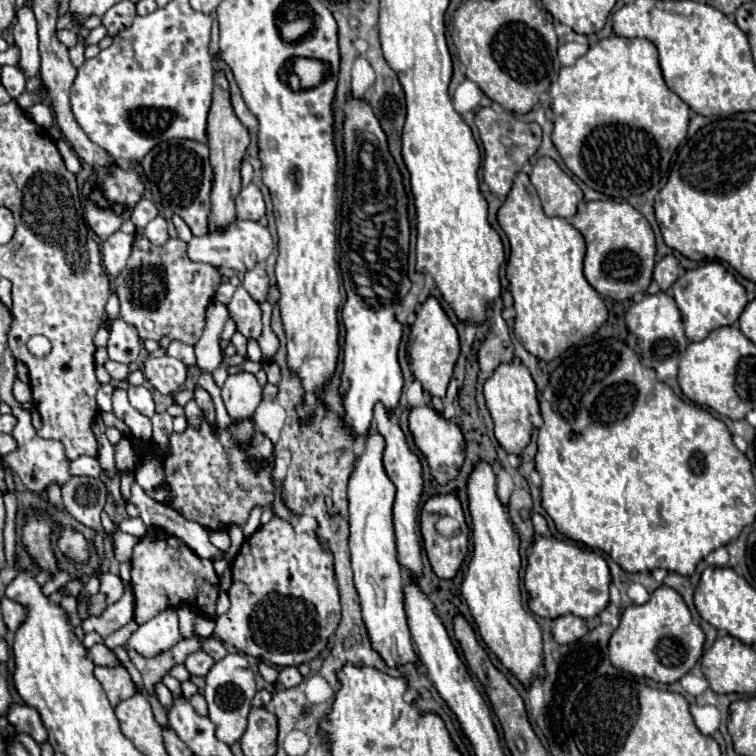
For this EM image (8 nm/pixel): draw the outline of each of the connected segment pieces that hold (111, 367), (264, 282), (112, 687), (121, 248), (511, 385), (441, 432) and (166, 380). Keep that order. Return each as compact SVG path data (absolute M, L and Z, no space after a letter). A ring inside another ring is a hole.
M107 362L105 364L105 368L107 368L107 372L109 372L109 376L111 378L115 378L115 380L123 380L123 378L127 378L129 376L129 370L127 370L127 366L125 364L119 364L119 362Z
M257 264L253 270L249 270L243 278L243 288L251 294L251 298L255 302L265 302L267 298L267 290L269 290L269 278L265 274L265 266Z
M95 668L95 678L101 682L113 708L117 708L119 702L135 696L137 692L125 668Z
M115 232L103 242L101 256L103 256L103 266L109 275L117 276L117 272L121 272L121 268L129 258L131 244L133 244L133 236L123 232Z
M501 364L495 374L485 382L487 408L495 422L495 438L507 454L521 454L531 440L531 414L541 414L537 397L537 387L529 370L523 364Z
M415 406L409 412L409 428L415 438L415 444L425 454L431 474L437 478L439 484L447 484L453 480L463 464L463 450L465 450L465 438L455 420L445 418L441 412L429 408L429 406Z
M171 356L147 358L143 374L161 394L177 394L185 384L187 366Z

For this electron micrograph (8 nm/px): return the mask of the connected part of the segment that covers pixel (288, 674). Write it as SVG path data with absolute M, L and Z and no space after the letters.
M289 666L289 668L281 668L279 678L273 686L275 686L275 690L287 690L287 688L297 686L301 680L303 680L303 676L299 674L299 670L295 666Z

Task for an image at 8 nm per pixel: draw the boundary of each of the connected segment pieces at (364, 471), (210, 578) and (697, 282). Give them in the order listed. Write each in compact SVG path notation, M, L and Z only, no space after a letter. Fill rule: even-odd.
M371 430L365 438L365 450L353 462L353 472L349 478L349 548L351 566L355 576L355 588L361 598L363 620L373 640L373 648L383 656L387 666L399 666L415 662L417 654L411 644L411 634L407 628L407 618L403 610L403 584L405 576L401 564L397 562L395 534L391 508L395 500L395 486L383 468L385 440L377 430Z
M159 532L155 538L143 538L131 558L131 586L135 594L135 622L145 624L167 606L181 606L183 602L201 608L215 618L215 600L219 592L219 576L210 560L199 558L181 540Z
M709 262L709 264L695 268L695 270L687 270L673 284L673 298L679 306L679 312L681 312L681 318L685 324L685 334L691 342L703 340L715 328L735 324L747 304L745 288L719 262Z

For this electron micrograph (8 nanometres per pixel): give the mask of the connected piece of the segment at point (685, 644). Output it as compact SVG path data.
M659 586L647 604L627 606L621 614L621 624L609 640L609 660L615 668L637 678L649 678L661 684L681 680L701 658L705 634L693 624L691 612L683 598L669 586Z

